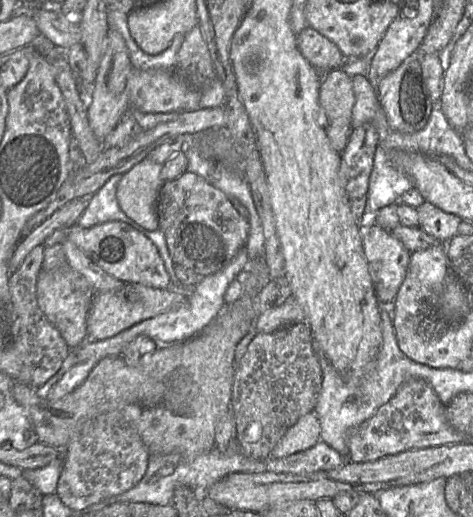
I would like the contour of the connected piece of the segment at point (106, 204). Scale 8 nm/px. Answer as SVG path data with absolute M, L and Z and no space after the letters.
M123 174L113 175L90 197L89 204L77 221L86 229L111 221L124 222L142 233L142 226L129 218L120 208L117 200L117 187Z

